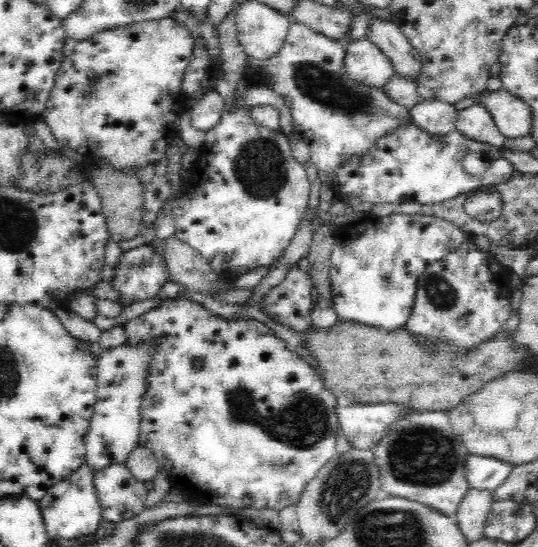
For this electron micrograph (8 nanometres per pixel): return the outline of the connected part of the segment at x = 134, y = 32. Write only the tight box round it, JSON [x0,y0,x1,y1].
[40,17,194,169]

